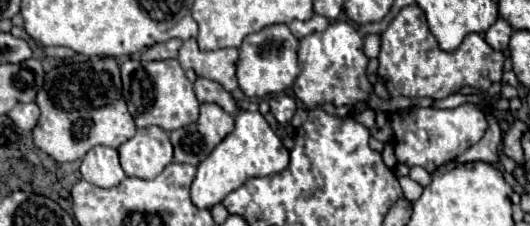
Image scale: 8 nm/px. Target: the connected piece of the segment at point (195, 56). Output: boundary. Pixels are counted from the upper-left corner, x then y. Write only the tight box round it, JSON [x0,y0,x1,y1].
[178,38,236,92]

